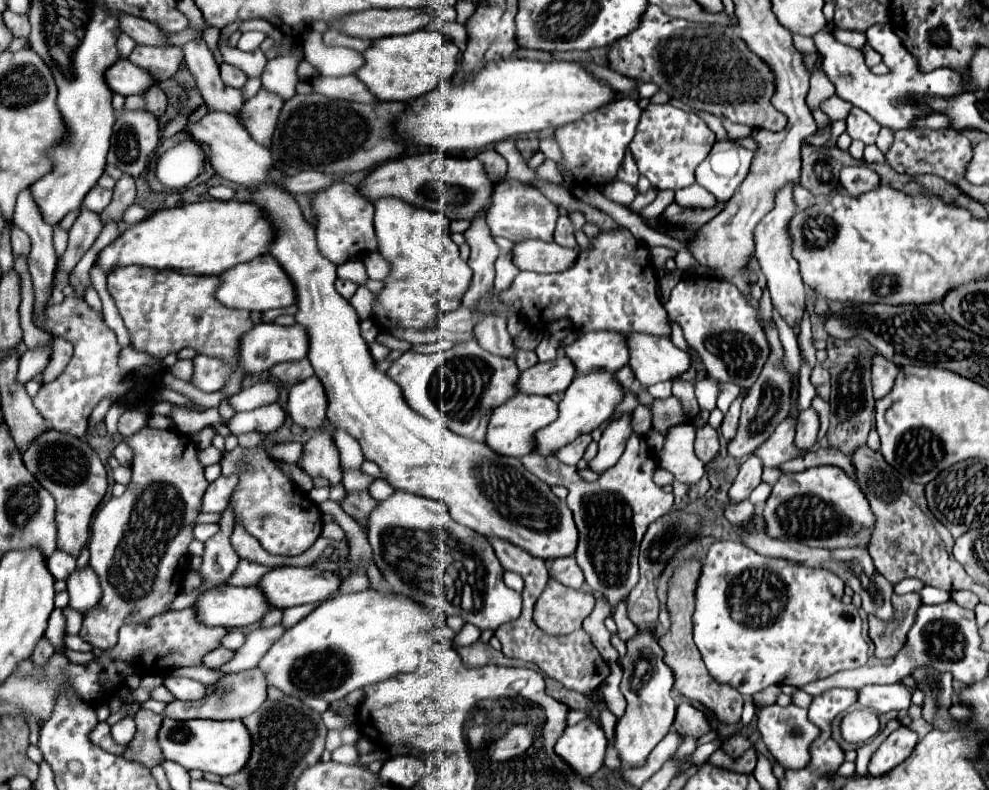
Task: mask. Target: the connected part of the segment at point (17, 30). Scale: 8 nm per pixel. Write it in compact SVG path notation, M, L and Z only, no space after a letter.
M5 11L3 19L7 23L7 27L13 31L15 37L27 39L29 41L29 33L31 33L31 23L27 21L27 15L17 15L13 11Z

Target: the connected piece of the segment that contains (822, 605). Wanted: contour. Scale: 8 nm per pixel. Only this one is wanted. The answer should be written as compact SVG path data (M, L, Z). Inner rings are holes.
M717 541L709 547L709 553L705 557L705 565L701 569L701 577L699 577L699 585L695 591L697 597L697 607L695 607L695 615L693 615L693 625L695 625L695 645L703 655L703 661L709 669L709 673L713 675L715 681L719 683L727 683L731 687L735 687L741 695L745 697L753 697L757 691L769 687L769 685L789 685L789 687L797 687L803 689L807 683L817 681L817 679L825 679L837 671L845 671L845 669L857 669L863 667L867 663L867 643L861 637L861 617L857 613L857 609L849 609L847 605L841 603L843 593L837 591L841 587L827 587L827 583L803 583L803 565L787 561L787 559L775 559L775 557L765 557L755 553L753 549L749 549L743 543L735 543L735 541Z

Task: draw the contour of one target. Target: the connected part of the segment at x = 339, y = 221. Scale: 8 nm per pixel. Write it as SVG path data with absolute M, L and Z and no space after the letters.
M337 181L325 191L311 195L311 209L315 215L317 247L323 257L341 265L347 261L349 253L367 253L377 249L377 239L373 231L373 203L357 193L357 189L345 181Z

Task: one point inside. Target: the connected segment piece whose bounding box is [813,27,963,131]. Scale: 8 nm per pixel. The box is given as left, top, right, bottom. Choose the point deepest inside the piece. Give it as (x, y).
(886, 99)

